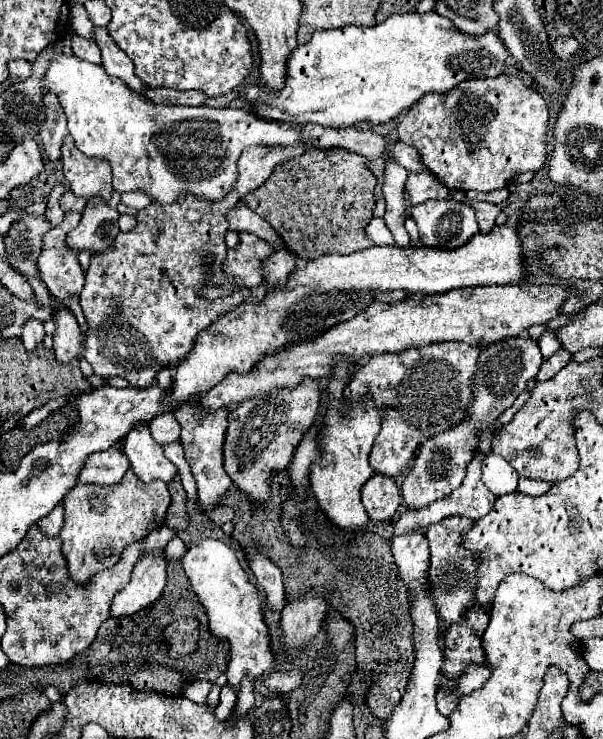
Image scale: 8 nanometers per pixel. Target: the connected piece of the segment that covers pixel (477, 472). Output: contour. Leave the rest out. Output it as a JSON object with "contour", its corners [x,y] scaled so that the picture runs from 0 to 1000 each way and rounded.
{"contour":[[[788,614],[784,625],[778,625],[774,631],[774,644],[768,650],[768,655],[751,663],[751,668],[698,687],[698,690],[677,690],[673,691],[655,710],[652,725],[675,723],[675,720],[685,720],[685,717],[705,717],[711,709],[721,709],[721,706],[731,706],[738,698],[748,698],[748,696],[761,696],[761,698],[774,698],[781,704],[794,704],[798,698],[804,698],[814,687],[818,687],[818,679],[824,677],[824,671],[798,652],[798,622],[801,617],[798,614]]]}

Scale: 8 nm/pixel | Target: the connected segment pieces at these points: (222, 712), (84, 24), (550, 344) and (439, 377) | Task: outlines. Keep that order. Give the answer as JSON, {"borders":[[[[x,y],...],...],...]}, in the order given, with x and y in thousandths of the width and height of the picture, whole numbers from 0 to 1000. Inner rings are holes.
{"borders":[[[[375,926],[367,931],[363,945],[363,953],[357,959],[357,969],[360,974],[375,974],[391,953],[393,940],[383,928]]],[[[121,5],[121,8],[118,8],[118,35],[121,35],[121,41],[124,41],[131,49],[138,49],[138,51],[144,51],[144,54],[154,54],[154,49],[151,49],[151,43],[154,43],[154,30],[148,27],[144,14],[141,14],[138,5]]],[[[904,447],[900,449],[900,455],[894,457],[894,471],[897,471],[897,476],[900,476],[904,484],[917,482],[930,471],[930,463],[924,463],[920,447]]],[[[728,463],[701,471],[675,471],[662,479],[619,482],[605,495],[592,498],[572,528],[572,544],[566,549],[566,558],[575,558],[595,536],[612,536],[619,541],[622,555],[632,563],[632,582],[615,609],[615,633],[622,639],[648,647],[662,644],[668,636],[685,631],[688,612],[695,609],[698,598],[705,598],[705,593],[725,590],[774,566],[778,549],[784,547],[784,506],[791,501],[791,484],[798,479],[798,471],[801,468],[778,468],[771,463]]]]}

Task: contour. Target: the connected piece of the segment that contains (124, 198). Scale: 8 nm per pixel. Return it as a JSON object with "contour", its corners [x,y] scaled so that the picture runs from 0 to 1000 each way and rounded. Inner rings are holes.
{"contour":[[[211,260],[211,263],[201,263],[201,273],[207,279],[217,279],[224,284],[237,284],[244,276],[250,276],[250,271],[240,265],[240,263],[231,263],[231,260]]]}

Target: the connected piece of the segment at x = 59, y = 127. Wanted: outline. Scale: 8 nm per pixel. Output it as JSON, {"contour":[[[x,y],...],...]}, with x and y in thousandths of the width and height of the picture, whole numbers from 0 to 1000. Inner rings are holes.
{"contour":[[[75,127],[75,168],[68,171],[65,187],[78,214],[95,217],[101,211],[101,192],[111,187],[111,165],[101,149],[101,138],[95,138],[91,127]]]}

